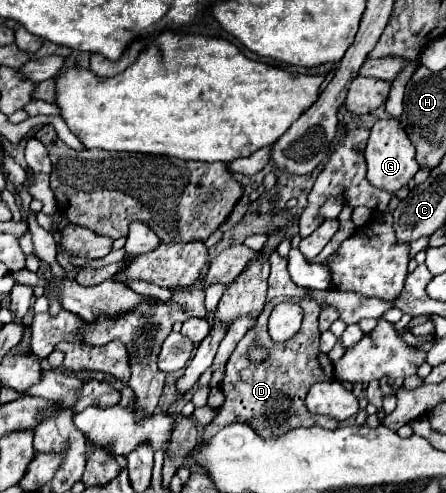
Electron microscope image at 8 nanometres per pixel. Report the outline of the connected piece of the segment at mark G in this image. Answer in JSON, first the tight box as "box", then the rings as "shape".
{"box":[364,117,420,193],"shape":[[[392,117],[380,119],[380,121],[374,123],[374,127],[370,129],[368,143],[366,143],[364,159],[366,159],[366,165],[368,165],[366,179],[370,181],[370,185],[384,189],[388,193],[396,193],[402,187],[406,187],[410,183],[410,179],[416,175],[416,171],[420,169],[420,165],[414,159],[414,147],[408,141],[408,135],[400,127],[400,123]]]}

